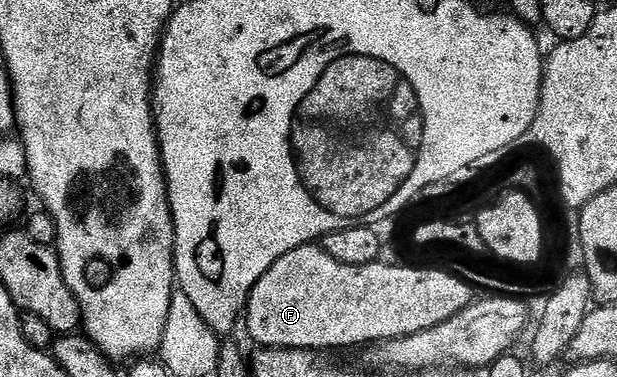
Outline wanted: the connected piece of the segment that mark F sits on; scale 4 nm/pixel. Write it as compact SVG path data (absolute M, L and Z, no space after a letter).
M317 244L305 245L300 247L294 253L284 255L284 259L280 259L275 265L267 271L260 279L260 283L256 283L256 287L252 287L250 292L250 300L246 302L244 310L244 329L250 332L252 340L262 349L303 349L305 351L319 351L318 349L350 349L353 345L370 345L381 343L384 341L395 341L401 337L408 335L416 335L420 331L428 331L432 327L436 327L455 317L457 313L465 309L471 304L470 297L471 286L466 281L452 278L447 281L443 278L443 273L438 268L422 268L419 272L406 271L401 263L392 266L382 266L379 263L365 265L364 267L348 267L336 263L336 259L332 259L332 255L328 255L325 249Z

